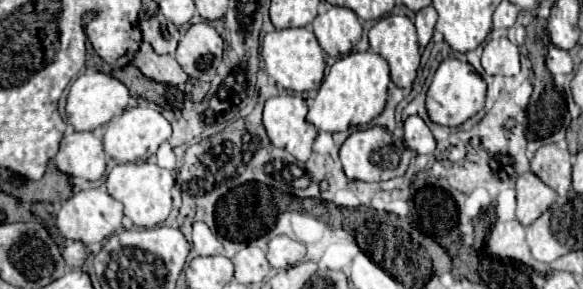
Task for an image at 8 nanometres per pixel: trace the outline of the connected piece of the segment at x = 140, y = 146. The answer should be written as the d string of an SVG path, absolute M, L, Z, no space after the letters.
M137 106L137 108L125 110L121 116L117 116L107 124L103 146L105 146L105 152L117 162L137 162L137 160L143 162L149 156L153 156L157 148L165 140L169 140L169 136L171 136L171 124L163 118L161 112L147 106Z

